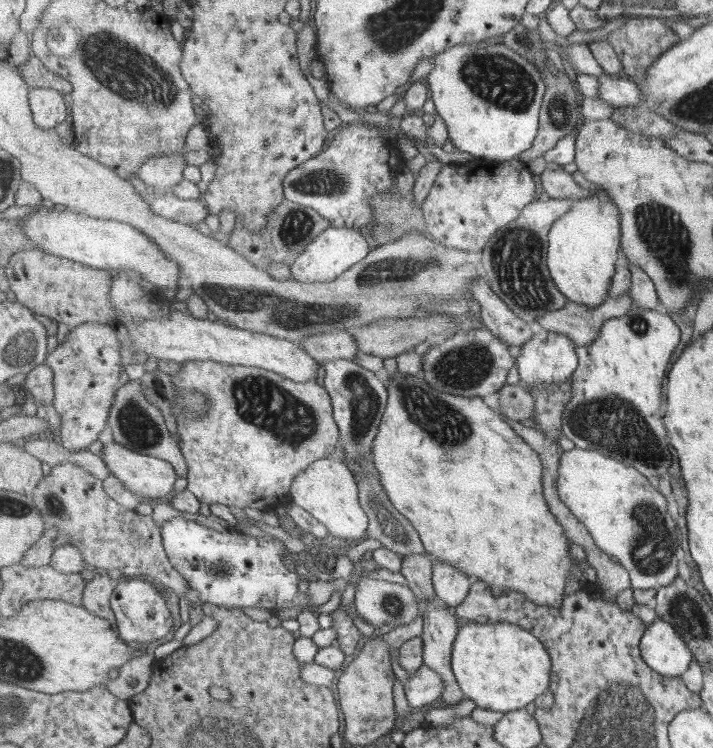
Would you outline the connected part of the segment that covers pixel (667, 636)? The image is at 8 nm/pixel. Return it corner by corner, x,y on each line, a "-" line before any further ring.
661,618
646,628
640,650
647,664
665,676
681,677
694,659
693,651
682,634

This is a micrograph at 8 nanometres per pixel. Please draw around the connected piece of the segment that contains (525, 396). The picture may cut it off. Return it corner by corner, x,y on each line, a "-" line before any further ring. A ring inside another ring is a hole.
522,384
505,385
499,390
500,412
513,418
513,420
525,420
533,418
535,411
535,398

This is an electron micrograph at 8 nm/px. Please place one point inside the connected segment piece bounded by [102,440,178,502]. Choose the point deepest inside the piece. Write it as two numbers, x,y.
149,478

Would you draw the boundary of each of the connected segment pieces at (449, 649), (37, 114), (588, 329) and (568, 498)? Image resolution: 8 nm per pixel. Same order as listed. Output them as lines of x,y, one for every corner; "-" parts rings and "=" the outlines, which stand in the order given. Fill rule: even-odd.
435,597
421,610
423,617
425,617
424,633
422,634
424,640
424,664
429,666
431,670
438,672
439,676
443,678
445,691
443,691
443,695
441,695
441,700
443,700
443,704
445,704
443,708
447,708
447,706
455,706
455,704
459,704
459,700
465,700
466,695
462,691
462,687
455,676
452,666
454,642
459,634
462,621
459,620
455,612
453,614
451,610
444,608
444,605
445,604
441,599
=
31,87
29,104
33,110
34,122
40,128
51,131
65,123
67,106
61,92
47,87
=
631,292
621,298
607,297
602,305
591,307
569,301
561,310
537,318
537,327
566,334
575,346
589,346
597,340
605,322
625,316
634,306
=
567,446
558,471
558,494
571,512
585,524
602,551
618,559
630,572
634,589
660,589
678,577
679,538
676,520
667,510
667,498
639,470
598,450

